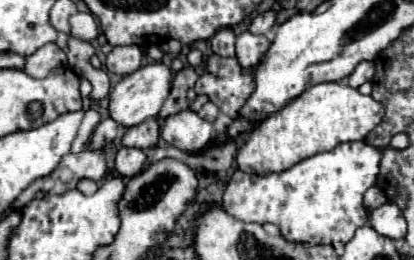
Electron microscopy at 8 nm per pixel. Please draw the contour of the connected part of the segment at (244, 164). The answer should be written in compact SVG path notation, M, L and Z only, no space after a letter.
M322 82L310 86L286 108L262 120L238 150L236 162L240 170L246 170L250 174L262 176L282 172L304 158L332 150L336 144L364 140L364 136L374 130L382 122L382 118L384 106L372 96L364 96L356 88L338 82Z

